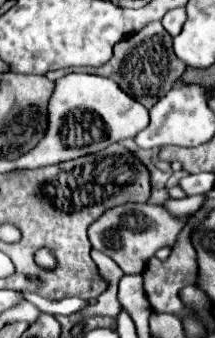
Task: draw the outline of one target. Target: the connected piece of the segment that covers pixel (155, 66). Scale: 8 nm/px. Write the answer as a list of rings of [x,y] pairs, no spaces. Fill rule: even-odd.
[[[151,22],[151,24],[147,24],[147,26],[145,26],[145,28],[141,28],[141,30],[139,30],[139,32],[137,32],[137,34],[133,34],[133,36],[129,36],[129,38],[125,38],[125,40],[121,40],[121,42],[119,42],[119,44],[115,44],[115,48],[113,48],[113,58],[111,58],[111,60],[109,60],[109,62],[107,62],[107,64],[103,64],[103,66],[101,66],[101,68],[93,68],[93,67],[79,67],[78,70],[74,70],[74,69],[67,69],[67,71],[65,73],[63,73],[63,71],[49,71],[46,74],[46,77],[53,81],[56,82],[60,77],[62,77],[63,74],[67,74],[70,72],[81,72],[81,73],[89,73],[89,74],[95,74],[95,75],[99,75],[99,76],[107,76],[107,78],[111,78],[111,80],[115,80],[115,82],[117,82],[117,84],[119,84],[119,86],[121,86],[121,88],[123,88],[123,92],[127,92],[127,94],[129,94],[129,96],[133,96],[133,98],[135,98],[135,100],[139,100],[139,102],[141,102],[141,104],[155,104],[155,102],[157,102],[157,98],[161,98],[161,96],[163,96],[163,94],[167,94],[167,92],[169,92],[169,90],[171,90],[171,88],[173,88],[173,84],[175,84],[175,82],[177,82],[177,80],[179,80],[179,76],[181,76],[181,74],[183,74],[183,72],[185,72],[185,64],[183,64],[183,62],[181,62],[181,60],[179,60],[179,58],[177,58],[177,56],[175,56],[175,52],[173,52],[173,46],[171,46],[171,36],[169,36],[169,34],[167,34],[167,32],[165,32],[165,28],[163,28],[163,26],[161,26],[161,22]]]

